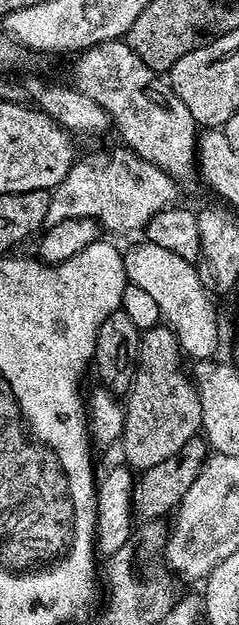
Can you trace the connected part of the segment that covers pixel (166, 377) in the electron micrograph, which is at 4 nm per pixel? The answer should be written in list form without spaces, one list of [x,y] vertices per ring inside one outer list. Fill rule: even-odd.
[[[170,327],[149,328],[142,333],[135,381],[125,396],[121,437],[123,456],[128,460],[124,461],[132,469],[152,468],[165,458],[173,458],[203,427],[199,393],[192,377],[183,373],[183,361],[179,340]]]

